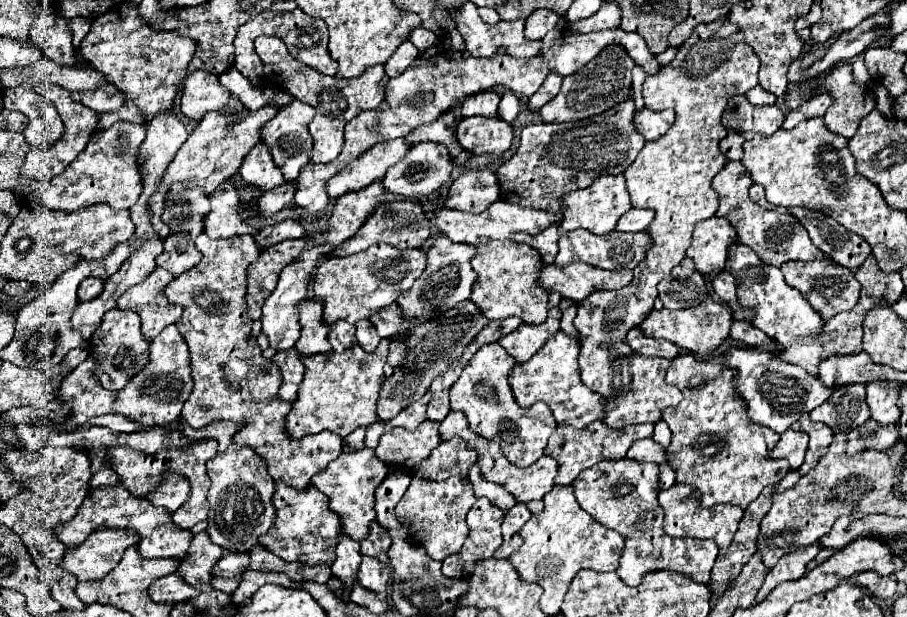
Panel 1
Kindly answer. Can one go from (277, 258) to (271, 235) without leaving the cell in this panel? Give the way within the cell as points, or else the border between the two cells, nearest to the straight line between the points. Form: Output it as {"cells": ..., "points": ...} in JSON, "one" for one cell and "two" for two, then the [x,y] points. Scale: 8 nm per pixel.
{"cells":"two","points":[[260,251],[263,251],[264,249],[270,249],[274,247],[275,244],[278,244],[279,242],[284,242],[285,240],[299,239],[303,237]]}

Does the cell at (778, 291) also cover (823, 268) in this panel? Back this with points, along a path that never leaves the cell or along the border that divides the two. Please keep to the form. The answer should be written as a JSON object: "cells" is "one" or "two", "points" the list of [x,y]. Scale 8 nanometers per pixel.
{"cells":"two","points":[[780,267],[785,282],[803,294],[805,300],[811,303],[811,306],[819,312],[821,318],[826,323]]}

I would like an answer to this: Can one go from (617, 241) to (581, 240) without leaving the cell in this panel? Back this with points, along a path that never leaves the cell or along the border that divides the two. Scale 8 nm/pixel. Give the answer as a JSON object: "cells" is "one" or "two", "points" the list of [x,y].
{"cells":"one","points":[[599,241]]}

